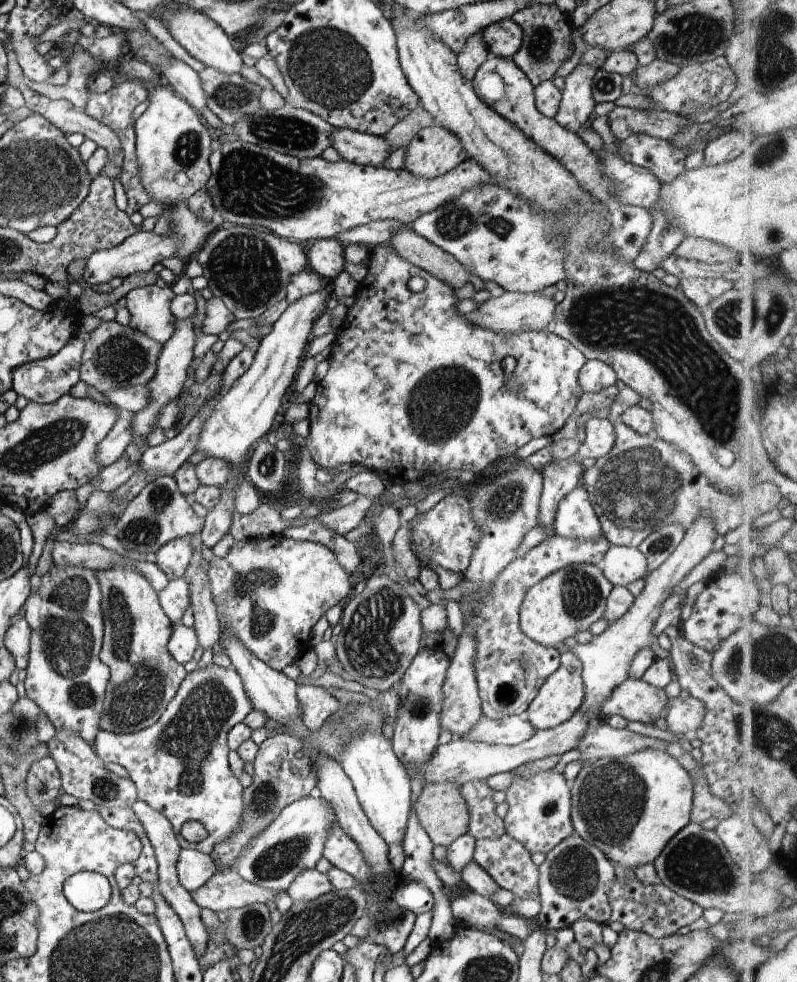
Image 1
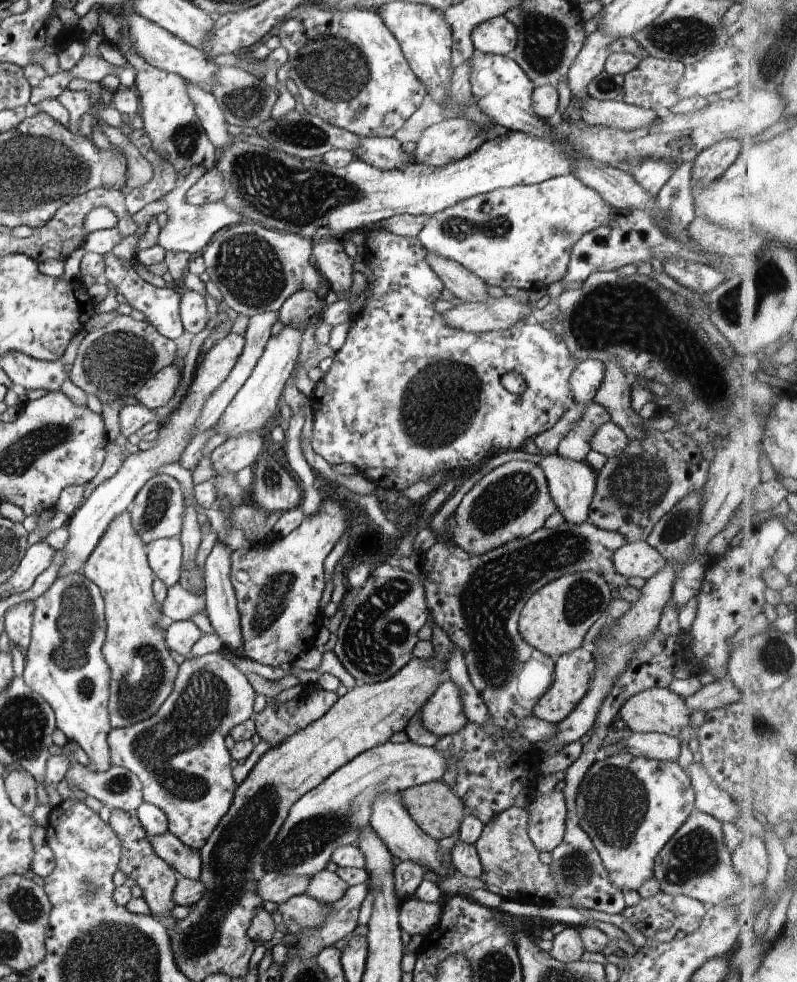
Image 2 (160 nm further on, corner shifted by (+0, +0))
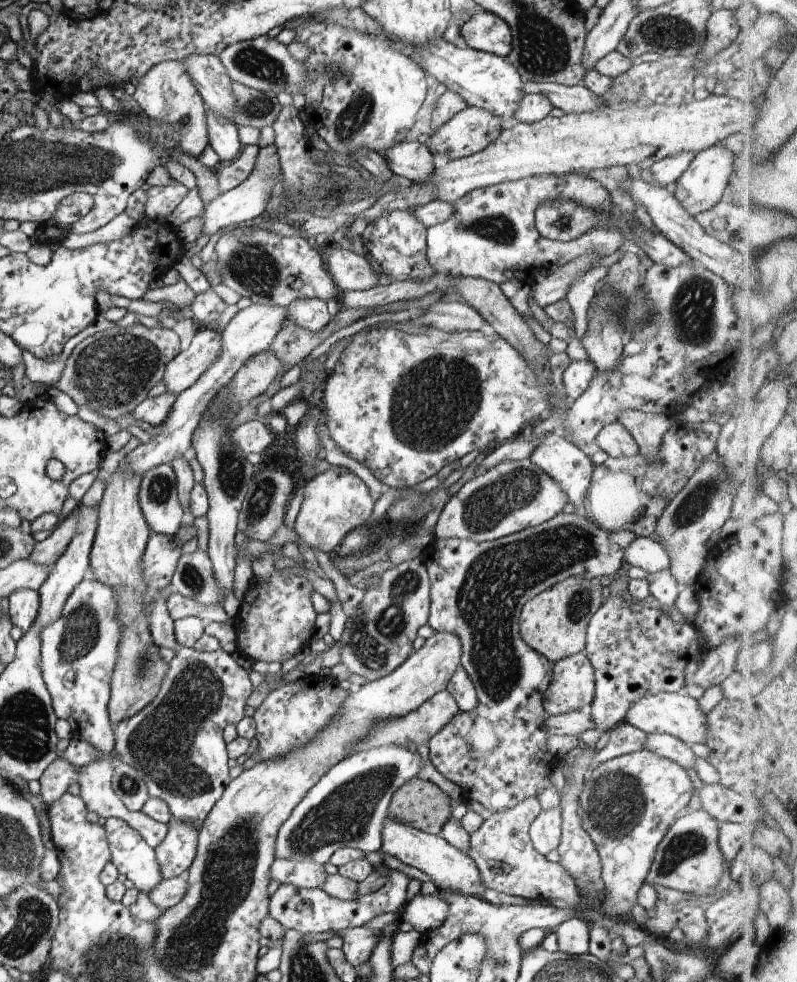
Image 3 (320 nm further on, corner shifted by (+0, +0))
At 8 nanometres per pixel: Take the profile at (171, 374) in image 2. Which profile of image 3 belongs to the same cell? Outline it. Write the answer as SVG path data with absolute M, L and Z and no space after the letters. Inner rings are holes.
M213 326L200 328L189 346L166 365L166 392L179 395L192 386L217 361L222 349L222 330Z

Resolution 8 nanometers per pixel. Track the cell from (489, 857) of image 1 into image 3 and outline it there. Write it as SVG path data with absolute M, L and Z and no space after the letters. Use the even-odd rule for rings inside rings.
M528 797L512 808L492 813L490 818L484 820L476 829L476 832L469 834L468 855L479 868L484 886L498 890L498 892L520 895L534 900L540 899L542 902L550 898L561 898L567 902L568 907L580 909L583 912L582 918L590 922L590 925L598 922L609 930L612 937L620 936L629 948L656 942L652 934L632 921L622 924L604 918L599 908L587 902L576 887L572 875L560 863L551 862L536 850L529 835L529 828L541 809L536 797Z

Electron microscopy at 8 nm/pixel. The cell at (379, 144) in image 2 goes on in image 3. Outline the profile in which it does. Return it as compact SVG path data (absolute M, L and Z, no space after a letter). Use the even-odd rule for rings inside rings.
M402 141L384 153L394 175L414 183L426 181L435 171L435 157L427 144Z

